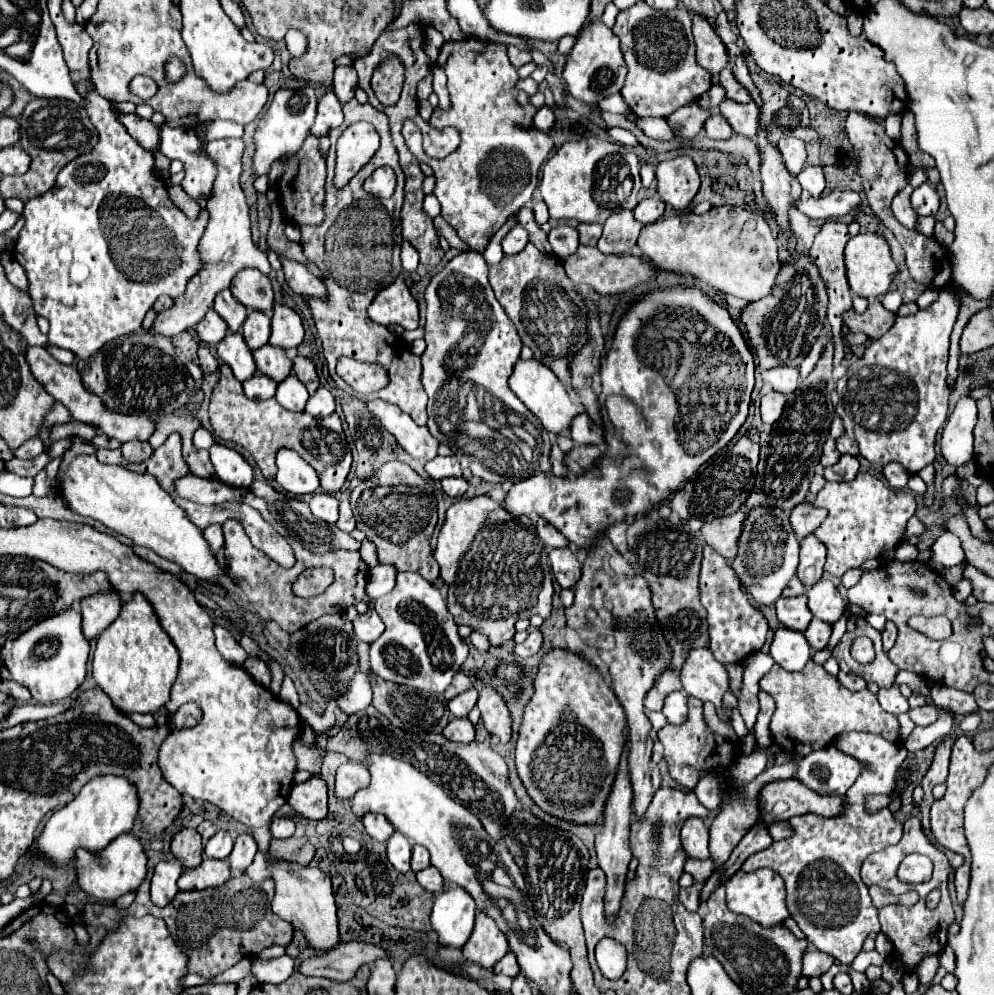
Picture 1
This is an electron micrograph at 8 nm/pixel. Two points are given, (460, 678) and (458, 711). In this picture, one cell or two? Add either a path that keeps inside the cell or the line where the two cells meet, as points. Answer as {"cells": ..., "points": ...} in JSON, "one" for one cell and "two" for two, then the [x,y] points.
{"cells":"two","points":[[447,701],[454,699],[455,697],[457,697],[457,695],[460,695],[461,693],[468,691],[469,689],[476,687]]}

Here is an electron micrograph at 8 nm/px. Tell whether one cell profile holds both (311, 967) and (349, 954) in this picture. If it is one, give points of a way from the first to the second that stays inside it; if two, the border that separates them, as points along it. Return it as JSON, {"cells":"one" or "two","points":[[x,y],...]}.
{"cells":"one","points":[[331,959]]}

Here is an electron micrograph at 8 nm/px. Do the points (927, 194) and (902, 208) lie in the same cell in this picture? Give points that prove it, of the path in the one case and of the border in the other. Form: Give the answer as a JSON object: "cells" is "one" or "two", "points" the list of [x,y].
{"cells":"two","points":[[914,188],[913,194],[911,195],[911,203],[914,212],[917,212],[918,216]]}

